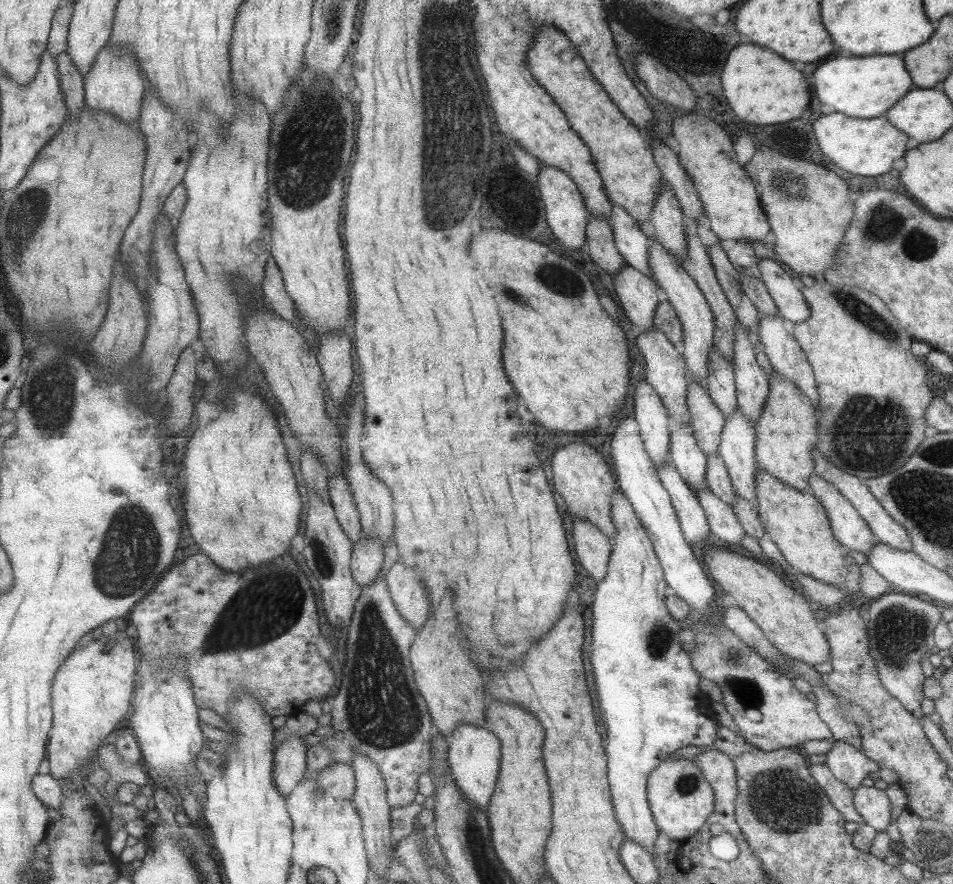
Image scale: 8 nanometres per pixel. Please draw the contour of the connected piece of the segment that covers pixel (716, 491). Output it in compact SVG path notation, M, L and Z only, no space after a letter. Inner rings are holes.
M719 453L708 454L706 456L704 479L706 480L706 487L719 500L727 503L732 508L735 494L728 472L726 471L726 466Z

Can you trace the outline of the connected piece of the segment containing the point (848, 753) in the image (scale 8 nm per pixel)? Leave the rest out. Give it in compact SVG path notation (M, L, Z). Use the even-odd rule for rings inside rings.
M833 741L825 758L824 763L832 775L851 790L861 785L861 780L869 772L879 770L874 761L869 760L859 749L851 747L845 741Z

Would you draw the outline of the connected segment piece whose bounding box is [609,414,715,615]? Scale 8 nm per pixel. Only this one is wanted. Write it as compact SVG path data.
M623 414L623 418L614 420L614 429L609 440L609 452L616 476L617 490L627 497L641 527L645 530L667 586L675 591L675 595L690 609L708 615L712 610L711 605L715 605L714 586L709 583L709 576L703 573L691 545L684 540L668 492L658 479L656 468L645 450L637 423L631 414Z

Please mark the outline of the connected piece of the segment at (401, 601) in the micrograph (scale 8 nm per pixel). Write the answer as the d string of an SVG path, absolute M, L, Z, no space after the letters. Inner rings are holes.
M397 560L384 577L389 597L404 621L418 631L429 614L429 602L423 586L415 580L413 569Z

